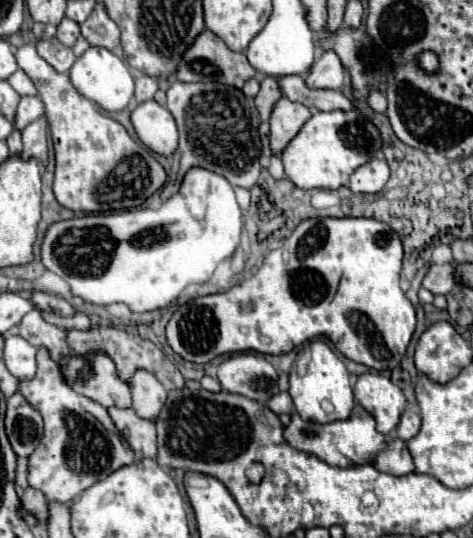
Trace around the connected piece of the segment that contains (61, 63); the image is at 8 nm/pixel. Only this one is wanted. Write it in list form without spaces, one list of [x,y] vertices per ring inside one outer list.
[[[56,37],[36,43],[36,49],[38,49],[40,57],[44,61],[48,61],[58,73],[68,73],[76,61],[76,55],[72,53],[72,49],[66,45],[60,45],[60,41]]]

